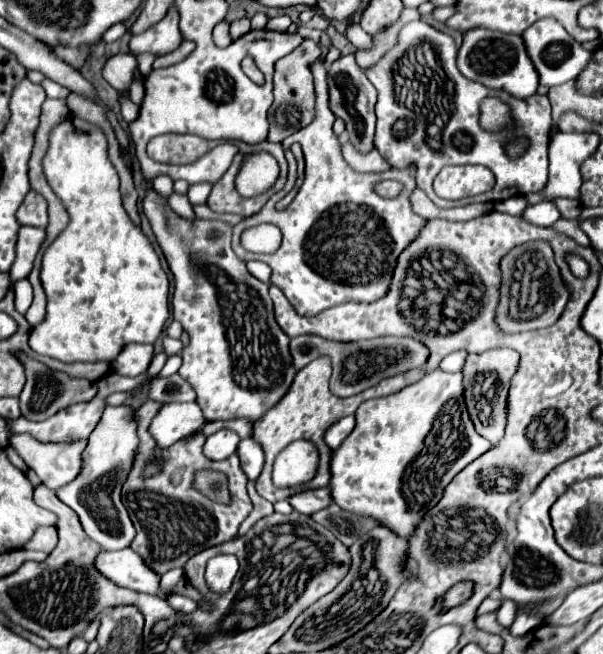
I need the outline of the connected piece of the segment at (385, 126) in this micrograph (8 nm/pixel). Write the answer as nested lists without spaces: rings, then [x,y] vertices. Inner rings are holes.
[[[422,20],[408,22],[394,48],[390,48],[374,66],[364,74],[378,90],[376,102],[376,150],[394,168],[404,168],[414,162],[418,166],[416,182],[428,198],[444,208],[472,204],[472,202],[498,202],[528,192],[538,192],[548,180],[548,140],[550,140],[550,102],[546,96],[532,94],[526,100],[494,94],[498,90],[484,88],[478,82],[464,78],[456,68],[456,44],[454,38],[438,32]],[[496,96],[508,104],[512,116],[510,130],[486,132],[480,126],[480,104],[484,98]],[[520,136],[530,142],[526,152],[518,158],[510,158],[506,142]],[[448,164],[482,164],[492,170],[496,184],[492,190],[480,196],[462,200],[442,200],[436,196],[432,182],[436,174]]]

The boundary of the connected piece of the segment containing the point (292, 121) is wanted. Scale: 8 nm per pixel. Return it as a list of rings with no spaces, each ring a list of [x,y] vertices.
[[[304,40],[300,48],[296,48],[292,54],[284,56],[276,62],[274,70],[274,104],[268,110],[268,140],[270,142],[282,142],[286,136],[298,132],[306,124],[314,120],[314,84],[310,74],[310,64],[322,56],[320,46],[314,40]]]

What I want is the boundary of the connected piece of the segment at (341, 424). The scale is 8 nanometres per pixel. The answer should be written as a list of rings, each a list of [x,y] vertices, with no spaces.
[[[344,416],[342,420],[338,420],[334,426],[326,430],[326,444],[332,450],[336,450],[344,442],[344,438],[352,432],[352,428],[354,428],[354,416]]]

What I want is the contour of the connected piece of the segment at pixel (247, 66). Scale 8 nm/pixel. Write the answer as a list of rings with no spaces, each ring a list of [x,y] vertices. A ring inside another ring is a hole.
[[[244,58],[242,60],[242,70],[244,70],[244,74],[254,82],[254,84],[264,84],[264,76],[262,76],[262,72],[258,70],[258,66],[256,66],[256,62],[252,60],[252,58]]]

